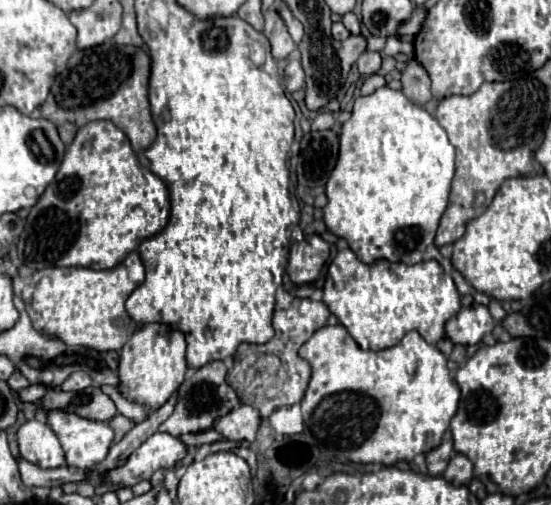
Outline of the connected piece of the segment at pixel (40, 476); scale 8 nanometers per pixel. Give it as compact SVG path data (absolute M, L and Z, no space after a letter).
M18 458L16 462L18 462L20 478L26 486L62 486L62 482L80 482L80 480L86 478L84 472L70 470L68 466L44 470L36 464L30 464L24 458Z

